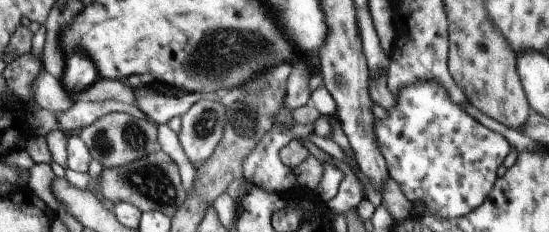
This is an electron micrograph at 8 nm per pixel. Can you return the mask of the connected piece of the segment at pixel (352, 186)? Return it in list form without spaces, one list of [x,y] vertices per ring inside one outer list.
[[[333,157],[330,158],[332,158],[331,166],[340,170],[344,178],[340,180],[336,196],[332,200],[325,202],[324,206],[326,206],[326,210],[330,215],[343,215],[350,208],[356,209],[363,200],[362,188],[360,188],[360,184],[358,184],[358,180],[348,164],[346,165]]]

